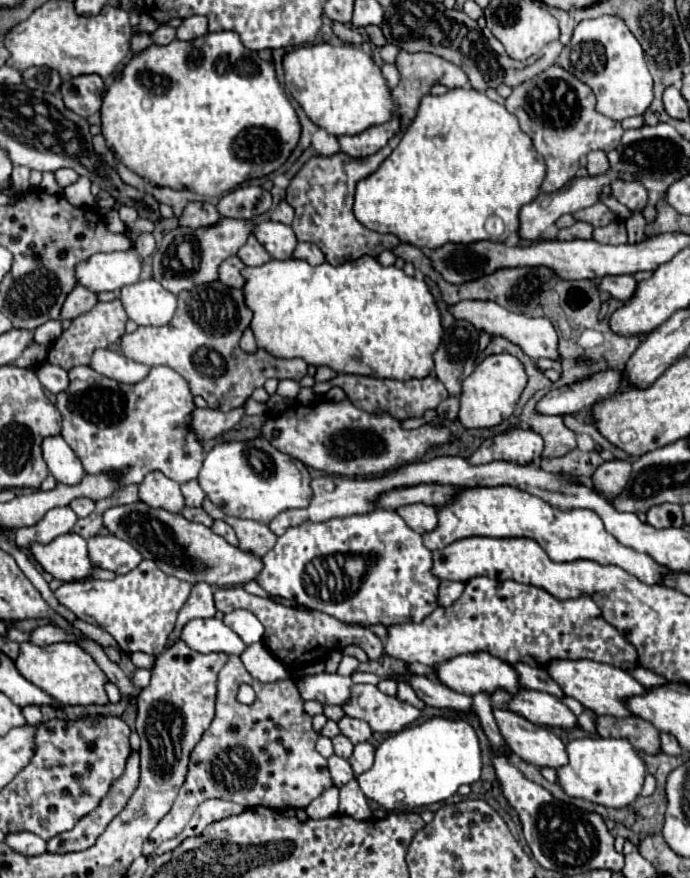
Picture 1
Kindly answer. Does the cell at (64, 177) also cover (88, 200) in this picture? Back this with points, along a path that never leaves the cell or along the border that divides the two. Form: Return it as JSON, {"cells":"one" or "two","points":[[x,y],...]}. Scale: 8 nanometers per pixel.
{"cells":"two","points":[[63,189],[66,189],[68,186],[74,184],[74,182],[76,182],[76,180],[78,180],[79,177]]}

